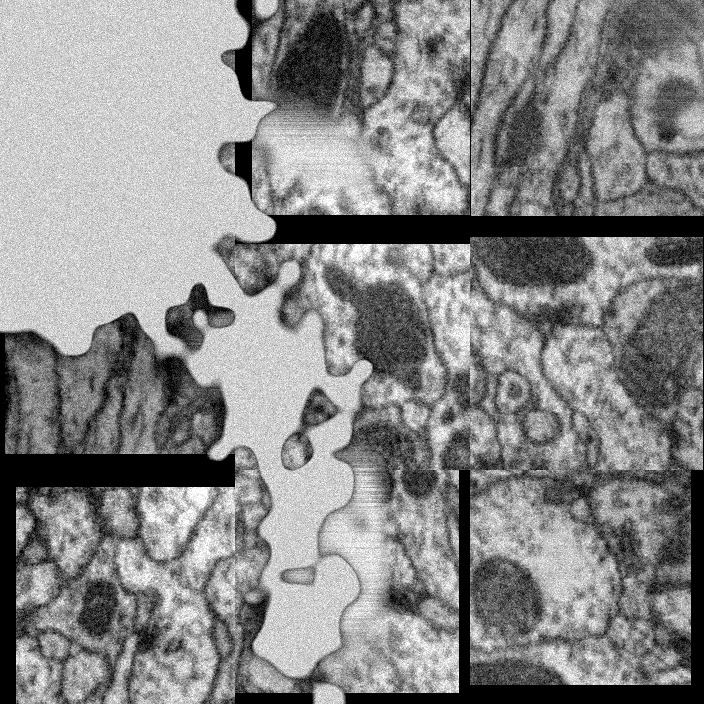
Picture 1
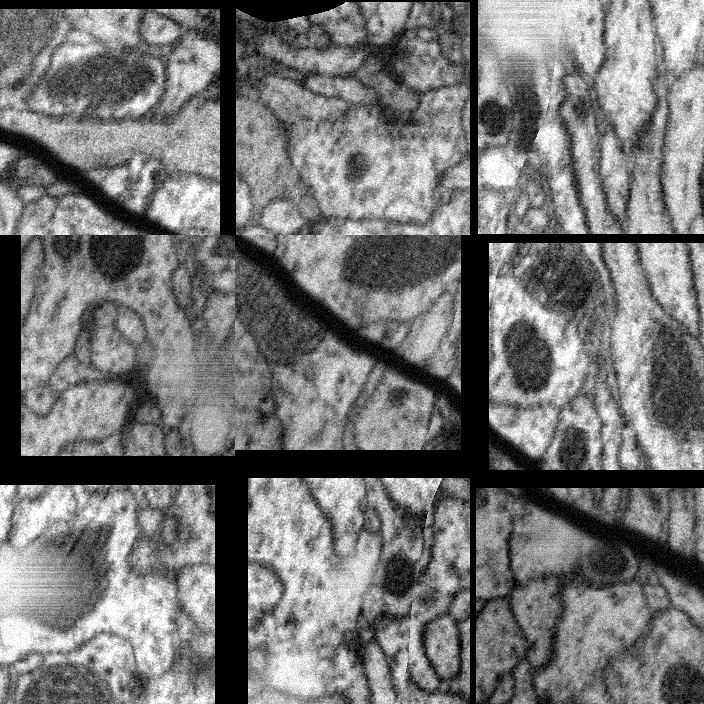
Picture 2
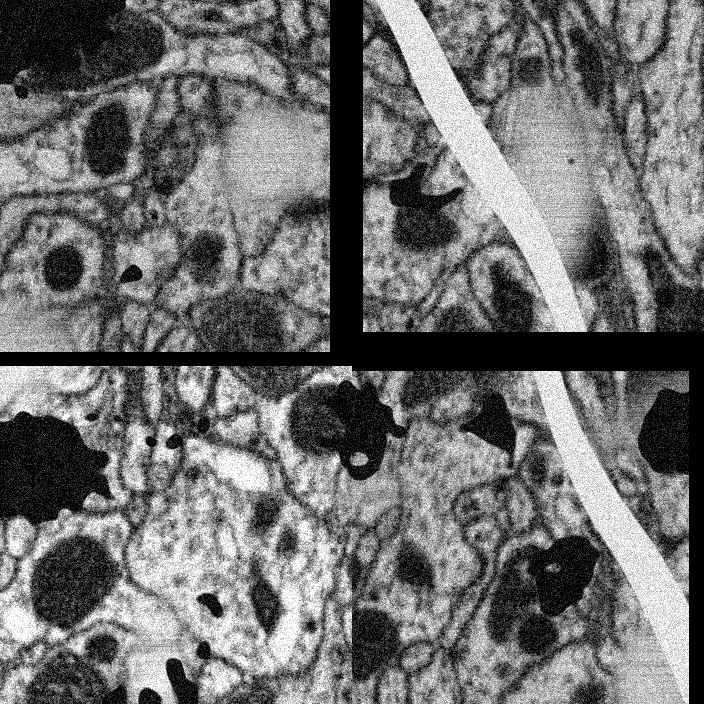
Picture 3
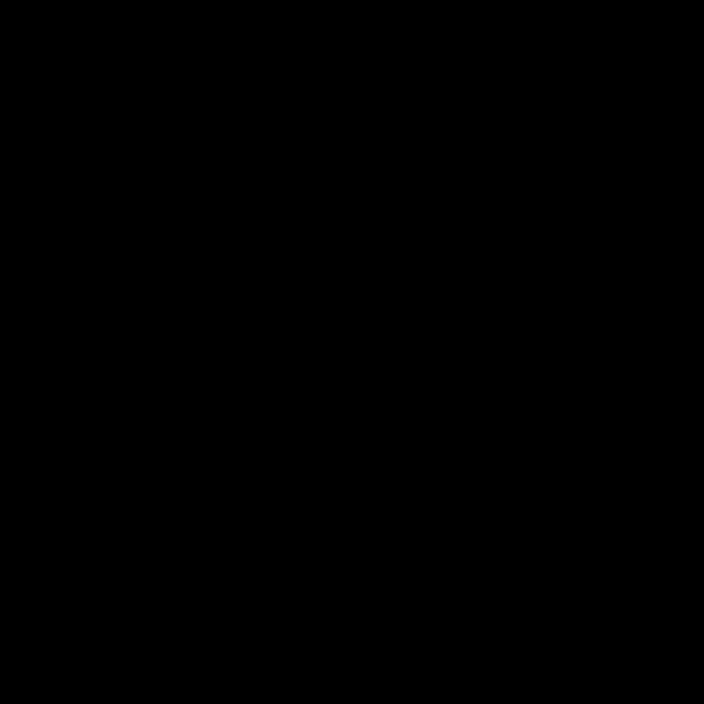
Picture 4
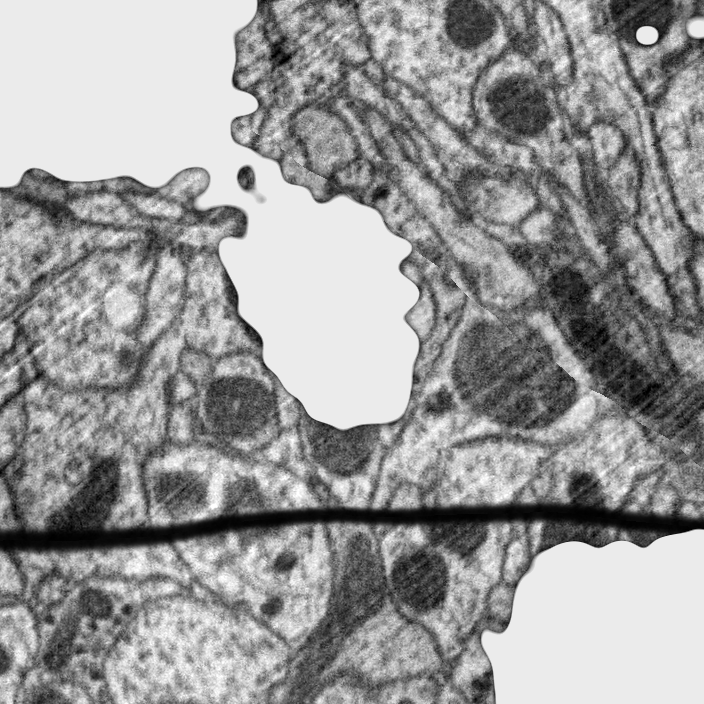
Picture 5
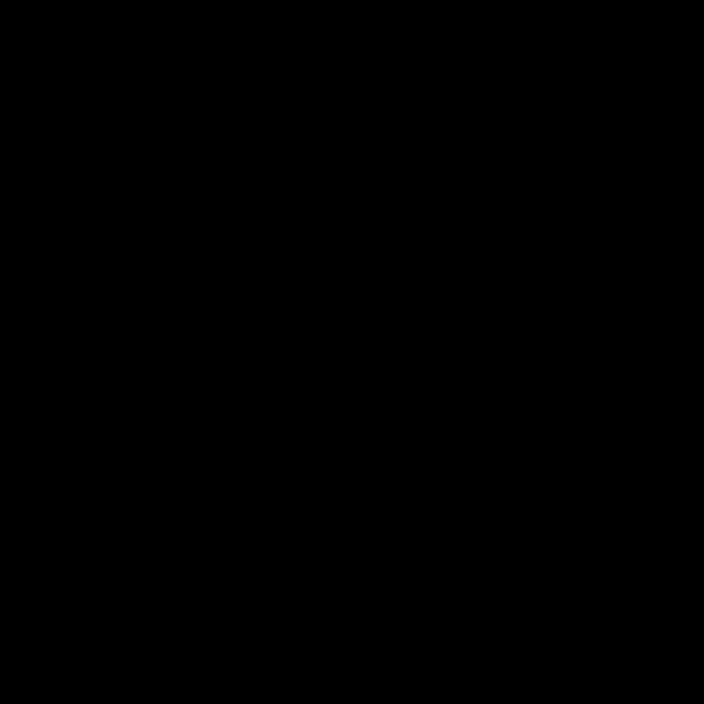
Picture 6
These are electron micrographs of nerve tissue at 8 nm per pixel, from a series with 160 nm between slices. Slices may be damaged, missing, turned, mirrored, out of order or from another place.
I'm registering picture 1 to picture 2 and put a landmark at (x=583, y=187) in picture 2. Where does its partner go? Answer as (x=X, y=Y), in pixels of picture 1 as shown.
(x=129, y=413)

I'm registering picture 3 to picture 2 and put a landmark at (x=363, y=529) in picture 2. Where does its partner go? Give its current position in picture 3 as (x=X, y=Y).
(x=332, y=539)

